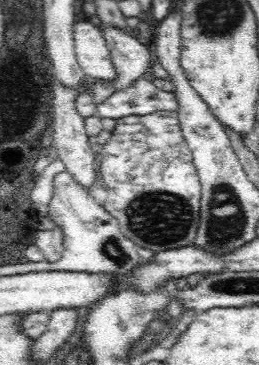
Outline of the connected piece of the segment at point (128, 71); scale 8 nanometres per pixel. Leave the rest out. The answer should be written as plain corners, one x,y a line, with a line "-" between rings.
105,25
99,26
107,40
116,76
114,92
125,91
139,79
152,79
153,53
137,38

